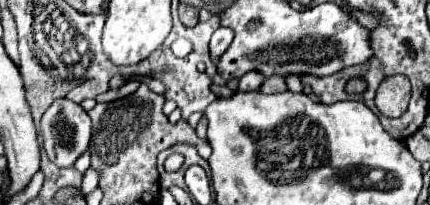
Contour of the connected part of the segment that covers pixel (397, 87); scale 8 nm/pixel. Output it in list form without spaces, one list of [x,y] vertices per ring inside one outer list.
[[[406,76],[386,78],[376,92],[376,106],[388,118],[402,116],[408,108],[408,102],[410,102],[410,82],[406,80]]]

